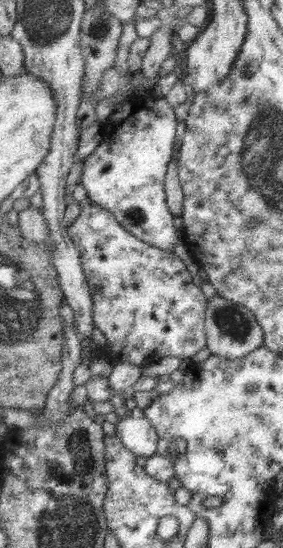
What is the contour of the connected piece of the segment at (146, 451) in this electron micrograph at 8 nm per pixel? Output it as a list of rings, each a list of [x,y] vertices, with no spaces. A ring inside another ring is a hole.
[[[133,408],[119,420],[115,436],[124,441],[125,446],[136,455],[152,457],[158,451],[160,437],[154,425],[144,417],[142,410]]]

